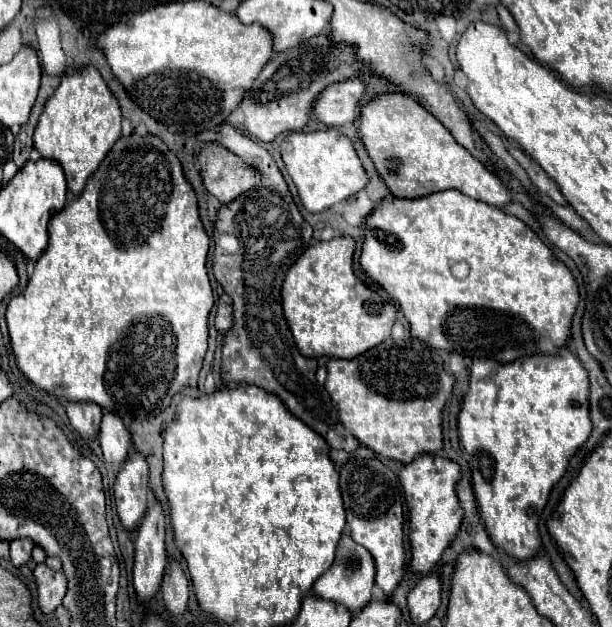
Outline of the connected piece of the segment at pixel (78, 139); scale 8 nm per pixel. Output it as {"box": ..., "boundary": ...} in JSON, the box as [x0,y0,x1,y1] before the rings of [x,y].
{"box":[34,65,120,195],"boundary":[[[82,65],[68,71],[54,89],[54,95],[46,101],[34,131],[34,145],[40,151],[40,157],[56,159],[62,165],[72,195],[82,191],[88,175],[94,173],[94,167],[102,163],[106,151],[110,151],[114,139],[118,139],[120,119],[118,99],[94,65]]]}

